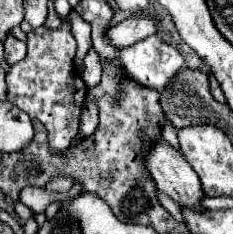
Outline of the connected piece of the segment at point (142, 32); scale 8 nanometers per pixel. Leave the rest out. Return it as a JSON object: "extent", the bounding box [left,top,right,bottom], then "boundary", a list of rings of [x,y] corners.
{"extent":[107,16,157,50],"boundary":[[[131,16],[131,18],[123,20],[121,24],[107,28],[107,38],[117,50],[123,50],[123,48],[155,34],[155,30],[157,30],[155,20],[145,18],[145,16]]]}

